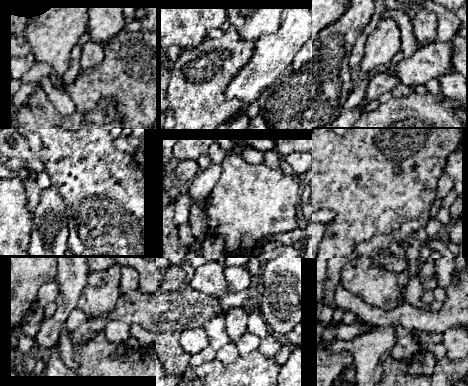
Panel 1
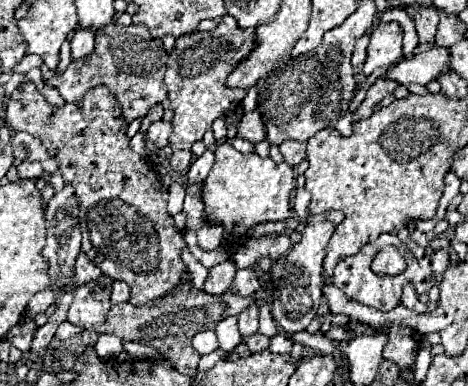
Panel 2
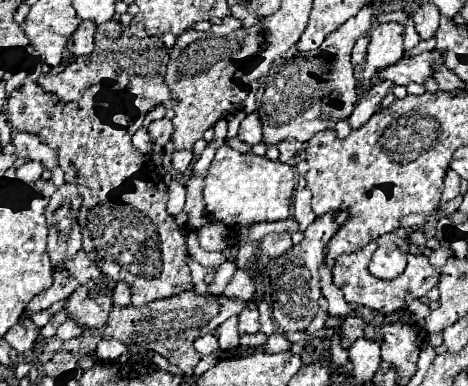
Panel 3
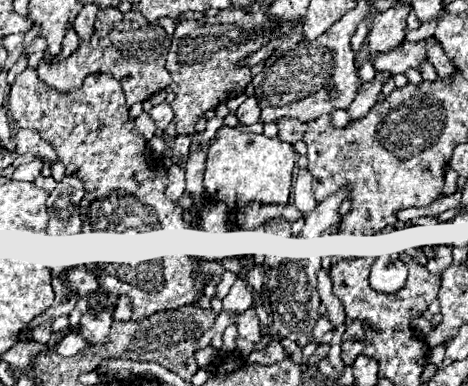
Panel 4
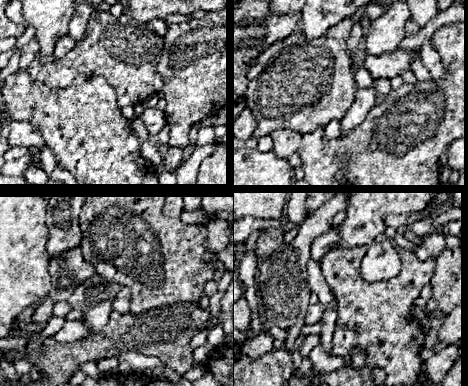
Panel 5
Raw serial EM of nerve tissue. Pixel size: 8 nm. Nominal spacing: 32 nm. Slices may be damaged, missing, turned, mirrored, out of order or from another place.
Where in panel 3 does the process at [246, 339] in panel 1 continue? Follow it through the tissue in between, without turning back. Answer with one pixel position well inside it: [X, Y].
[256, 341]

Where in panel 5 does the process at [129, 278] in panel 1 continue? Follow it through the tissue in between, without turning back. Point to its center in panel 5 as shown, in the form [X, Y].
[121, 305]

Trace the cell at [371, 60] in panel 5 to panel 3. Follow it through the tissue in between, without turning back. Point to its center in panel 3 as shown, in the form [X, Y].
[412, 69]

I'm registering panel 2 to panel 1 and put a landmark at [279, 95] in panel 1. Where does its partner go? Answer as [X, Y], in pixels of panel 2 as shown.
[275, 87]

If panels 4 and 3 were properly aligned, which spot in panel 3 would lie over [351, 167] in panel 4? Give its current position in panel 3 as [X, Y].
[351, 180]

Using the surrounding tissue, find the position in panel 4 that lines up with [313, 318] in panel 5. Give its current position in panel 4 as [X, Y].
[321, 330]

